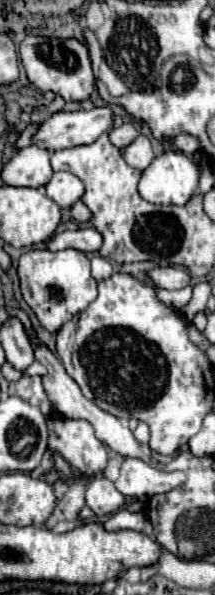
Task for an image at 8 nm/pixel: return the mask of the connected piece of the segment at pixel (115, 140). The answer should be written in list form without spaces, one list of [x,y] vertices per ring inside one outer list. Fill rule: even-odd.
[[[122,124],[122,126],[110,130],[110,142],[118,148],[132,144],[136,140],[136,136],[138,136],[138,130],[132,124]]]

